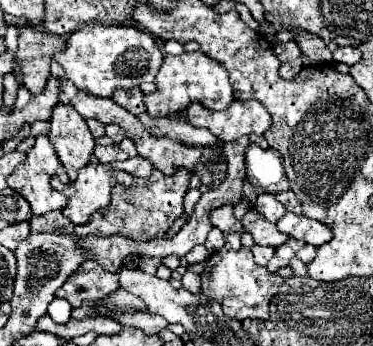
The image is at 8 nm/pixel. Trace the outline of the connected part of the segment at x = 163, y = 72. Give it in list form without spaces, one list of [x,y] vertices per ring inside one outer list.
[[[183,52],[179,56],[165,56],[163,66],[155,78],[157,90],[145,96],[145,106],[149,116],[167,116],[185,110],[191,102],[201,102],[211,110],[223,110],[233,100],[233,90],[229,84],[227,70],[221,62],[215,62],[205,52]]]

